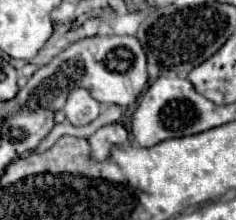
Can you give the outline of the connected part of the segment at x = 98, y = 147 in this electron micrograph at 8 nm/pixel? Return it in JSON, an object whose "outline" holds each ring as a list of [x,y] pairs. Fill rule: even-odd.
{"outline":[[[116,122],[116,124],[108,124],[108,126],[102,126],[100,130],[96,130],[88,138],[88,142],[90,142],[90,158],[102,162],[108,158],[112,146],[128,142],[128,132],[120,122]]]}

